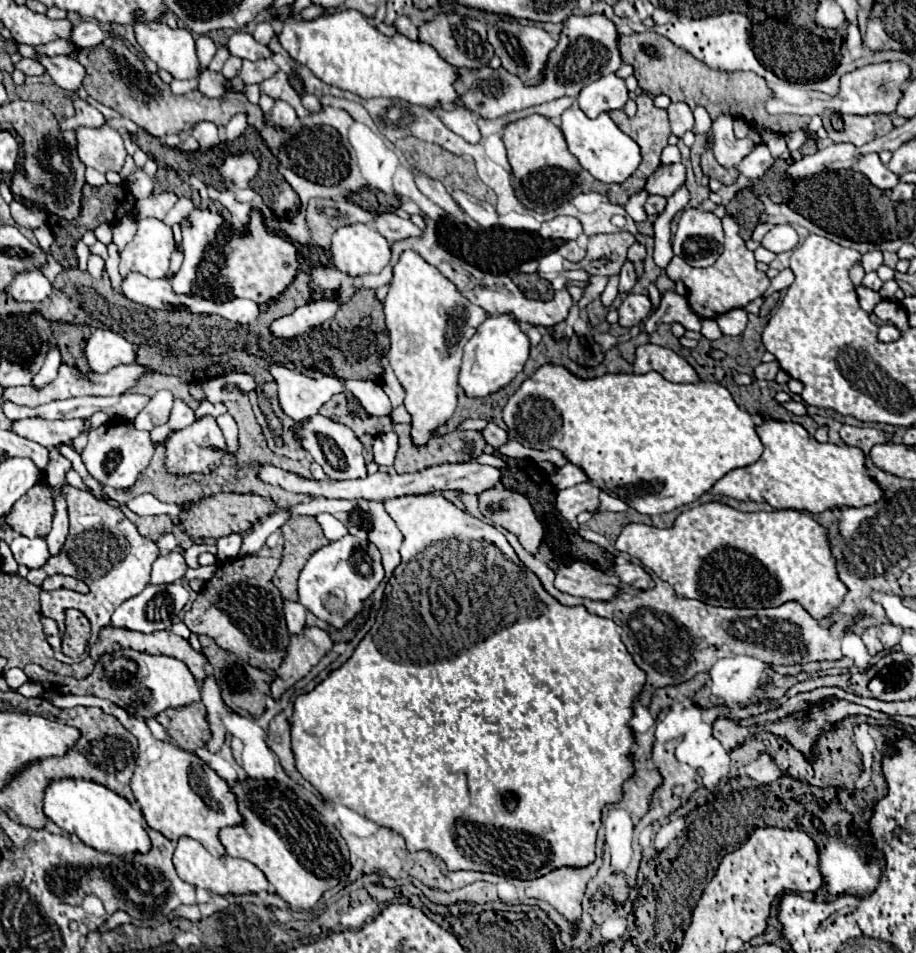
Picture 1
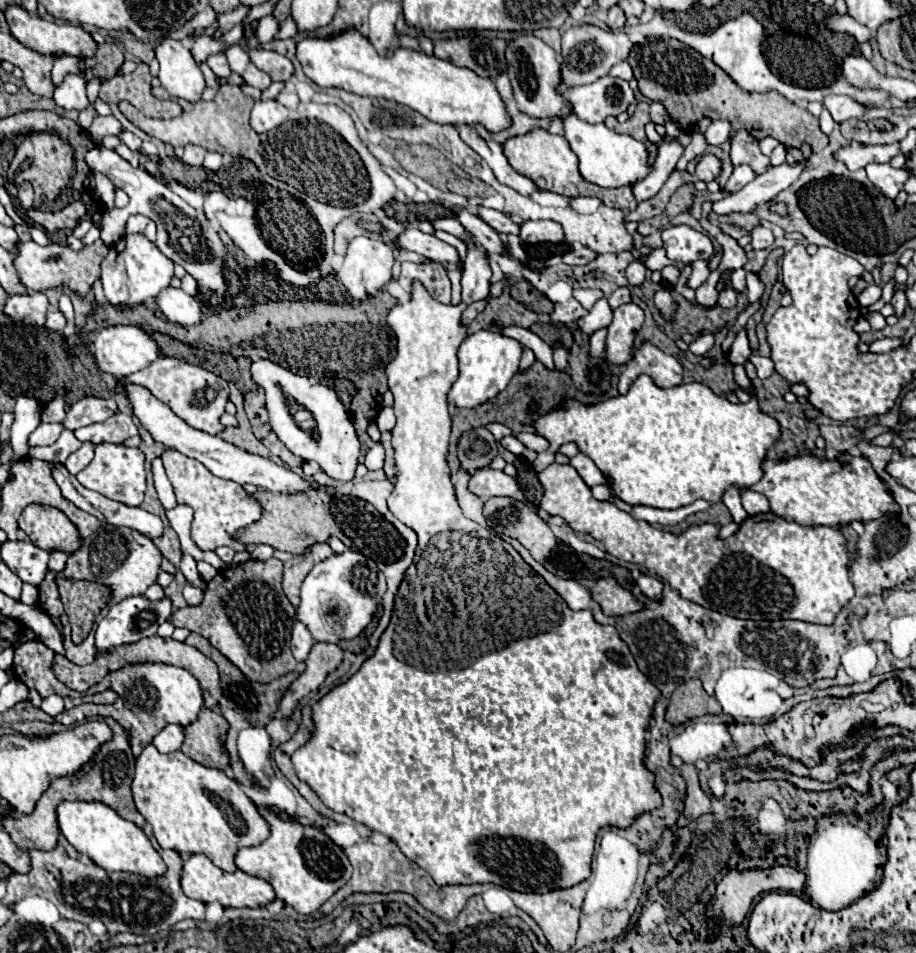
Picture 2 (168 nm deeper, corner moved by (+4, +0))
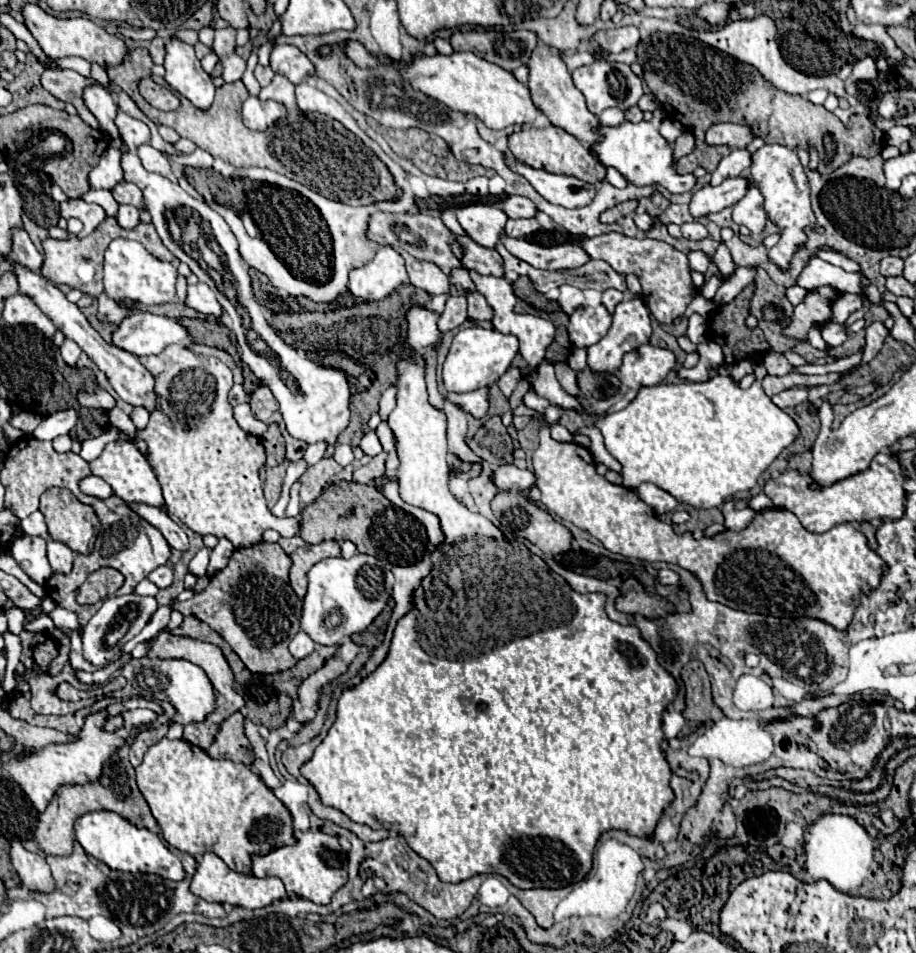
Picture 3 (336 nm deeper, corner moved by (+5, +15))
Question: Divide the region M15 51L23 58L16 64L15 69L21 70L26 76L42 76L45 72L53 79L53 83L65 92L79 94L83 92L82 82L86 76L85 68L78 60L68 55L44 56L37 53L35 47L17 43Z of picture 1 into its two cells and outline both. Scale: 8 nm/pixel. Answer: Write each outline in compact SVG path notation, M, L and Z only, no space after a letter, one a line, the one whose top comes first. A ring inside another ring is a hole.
M17 43L15 51L24 58L32 58L43 64L53 79L53 83L65 92L75 94L83 92L82 82L86 71L78 60L70 58L68 55L44 56L37 53L35 47L28 46L28 44L19 45Z
M21 58L19 62L14 64L15 69L21 70L26 76L42 76L42 74L47 73L47 68L43 66L37 60L32 60L32 58Z

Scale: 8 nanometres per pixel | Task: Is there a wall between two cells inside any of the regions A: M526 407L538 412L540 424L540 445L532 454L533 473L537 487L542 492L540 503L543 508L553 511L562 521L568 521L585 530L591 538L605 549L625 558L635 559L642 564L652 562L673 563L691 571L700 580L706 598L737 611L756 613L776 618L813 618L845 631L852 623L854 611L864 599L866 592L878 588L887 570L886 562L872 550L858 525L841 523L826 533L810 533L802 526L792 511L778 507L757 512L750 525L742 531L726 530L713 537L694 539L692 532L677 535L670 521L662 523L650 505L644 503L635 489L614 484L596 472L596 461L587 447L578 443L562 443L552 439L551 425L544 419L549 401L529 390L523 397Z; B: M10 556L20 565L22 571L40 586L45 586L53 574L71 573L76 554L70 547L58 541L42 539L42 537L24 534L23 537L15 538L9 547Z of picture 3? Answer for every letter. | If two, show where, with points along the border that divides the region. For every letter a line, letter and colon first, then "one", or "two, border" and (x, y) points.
A: one
B: two, border (47, 542), (46, 558), (53, 573)

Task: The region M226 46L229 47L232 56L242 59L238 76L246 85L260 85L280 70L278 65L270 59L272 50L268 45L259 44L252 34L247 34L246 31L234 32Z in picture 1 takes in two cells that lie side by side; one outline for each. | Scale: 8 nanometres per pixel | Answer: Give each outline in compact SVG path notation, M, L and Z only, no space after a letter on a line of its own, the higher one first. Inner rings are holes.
M246 31L234 32L226 46L229 47L232 56L251 61L264 60L272 55L268 45L259 44L252 34L247 34Z
M270 58L257 61L242 59L242 65L238 76L246 85L260 85L264 80L273 77L279 70L278 65Z

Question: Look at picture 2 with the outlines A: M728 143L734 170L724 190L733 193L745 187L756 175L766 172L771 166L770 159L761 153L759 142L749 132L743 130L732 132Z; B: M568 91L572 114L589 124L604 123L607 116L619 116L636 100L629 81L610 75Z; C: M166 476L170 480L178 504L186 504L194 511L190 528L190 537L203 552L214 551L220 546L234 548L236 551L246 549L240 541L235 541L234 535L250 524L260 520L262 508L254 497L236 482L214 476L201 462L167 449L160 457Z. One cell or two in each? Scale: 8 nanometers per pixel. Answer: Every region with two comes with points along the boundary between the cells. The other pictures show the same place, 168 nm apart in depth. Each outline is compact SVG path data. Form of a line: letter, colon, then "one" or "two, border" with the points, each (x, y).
A: two, border (733, 166), (746, 163), (756, 174)
B: one
C: one

